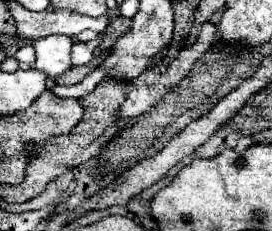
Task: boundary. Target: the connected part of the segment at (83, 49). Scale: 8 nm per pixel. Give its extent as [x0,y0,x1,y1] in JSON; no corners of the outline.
[71,29,107,67]

